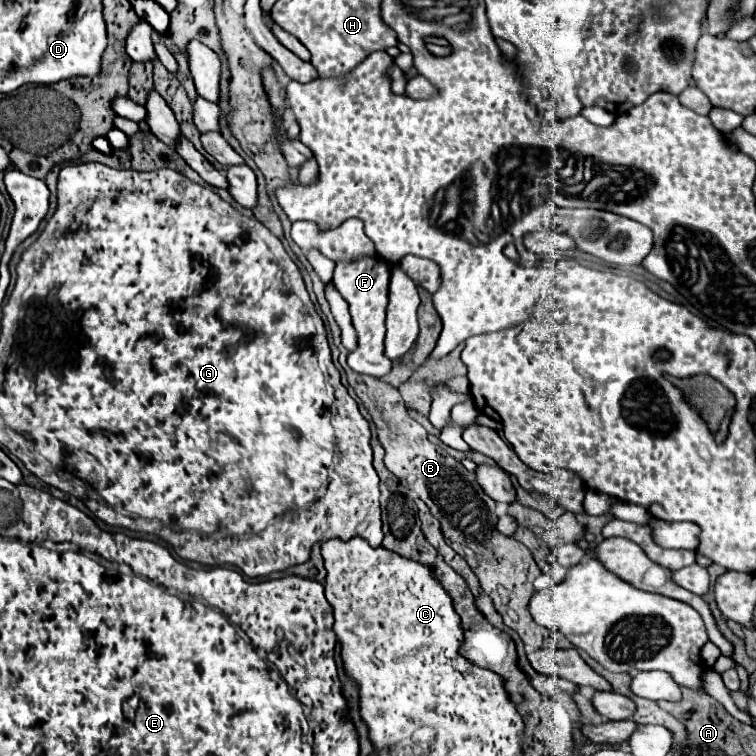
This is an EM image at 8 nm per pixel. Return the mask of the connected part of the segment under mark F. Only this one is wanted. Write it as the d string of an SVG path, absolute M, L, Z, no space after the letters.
M364 257L358 261L338 261L334 269L332 283L338 289L338 293L348 303L352 325L358 333L358 349L348 355L348 365L356 373L382 377L390 371L392 361L384 355L384 309L388 305L388 287L390 282L390 263L382 257Z

